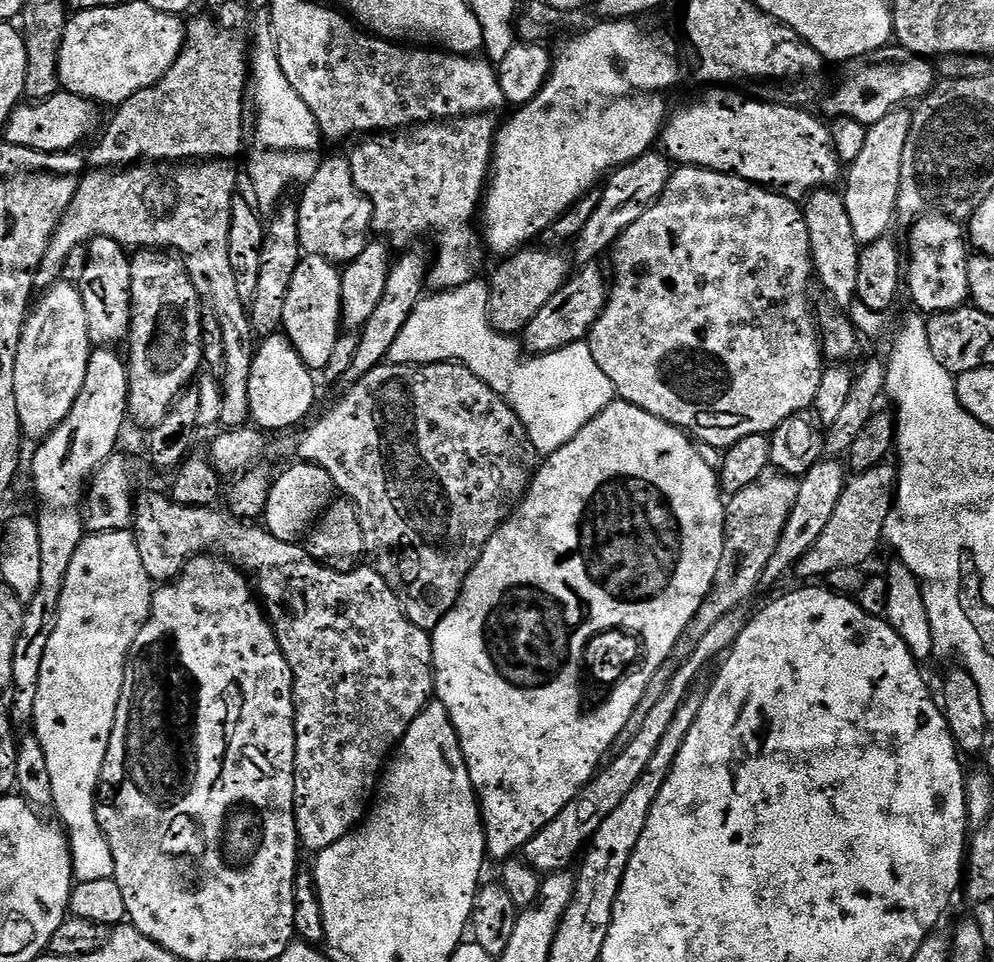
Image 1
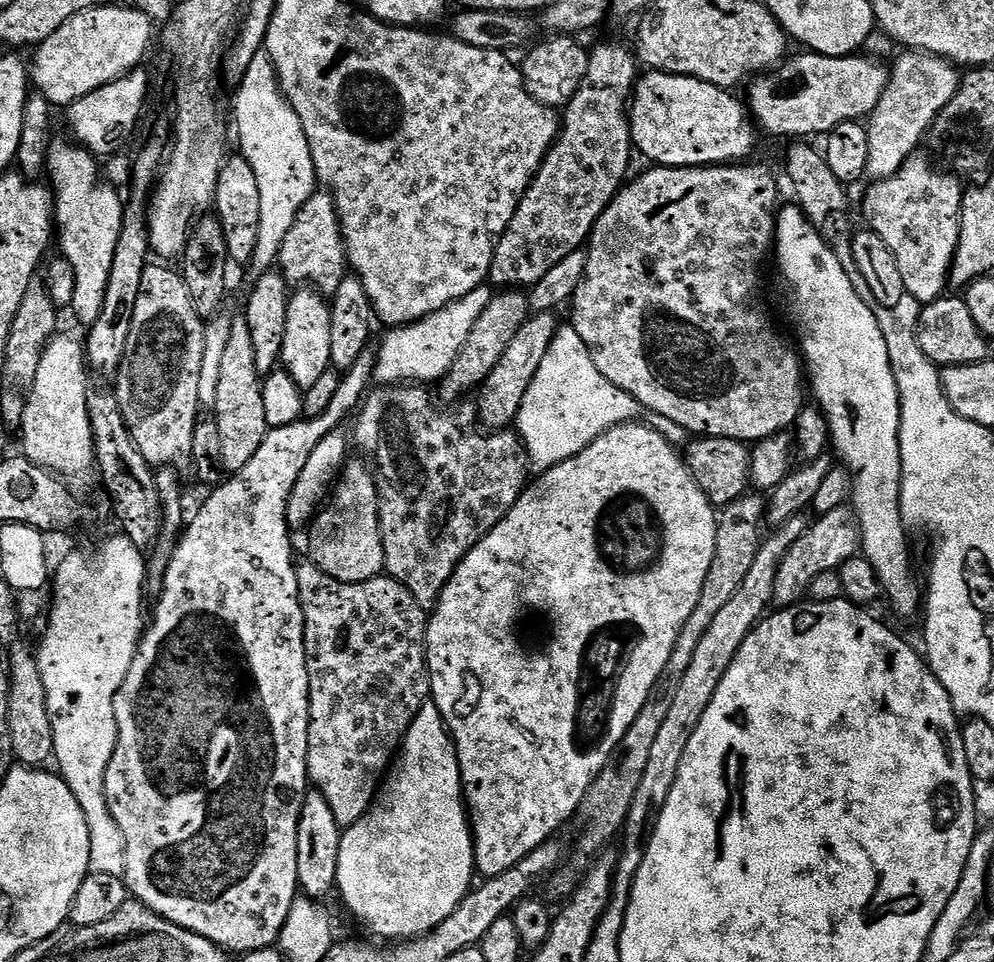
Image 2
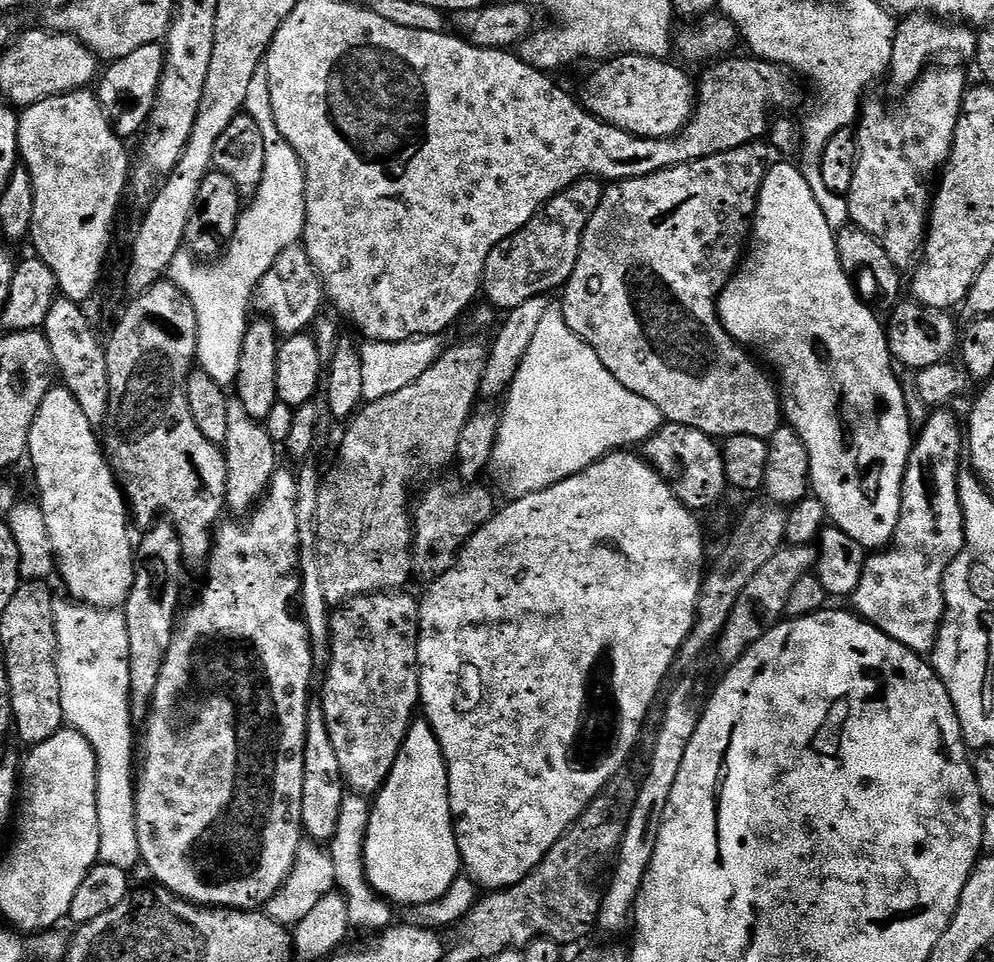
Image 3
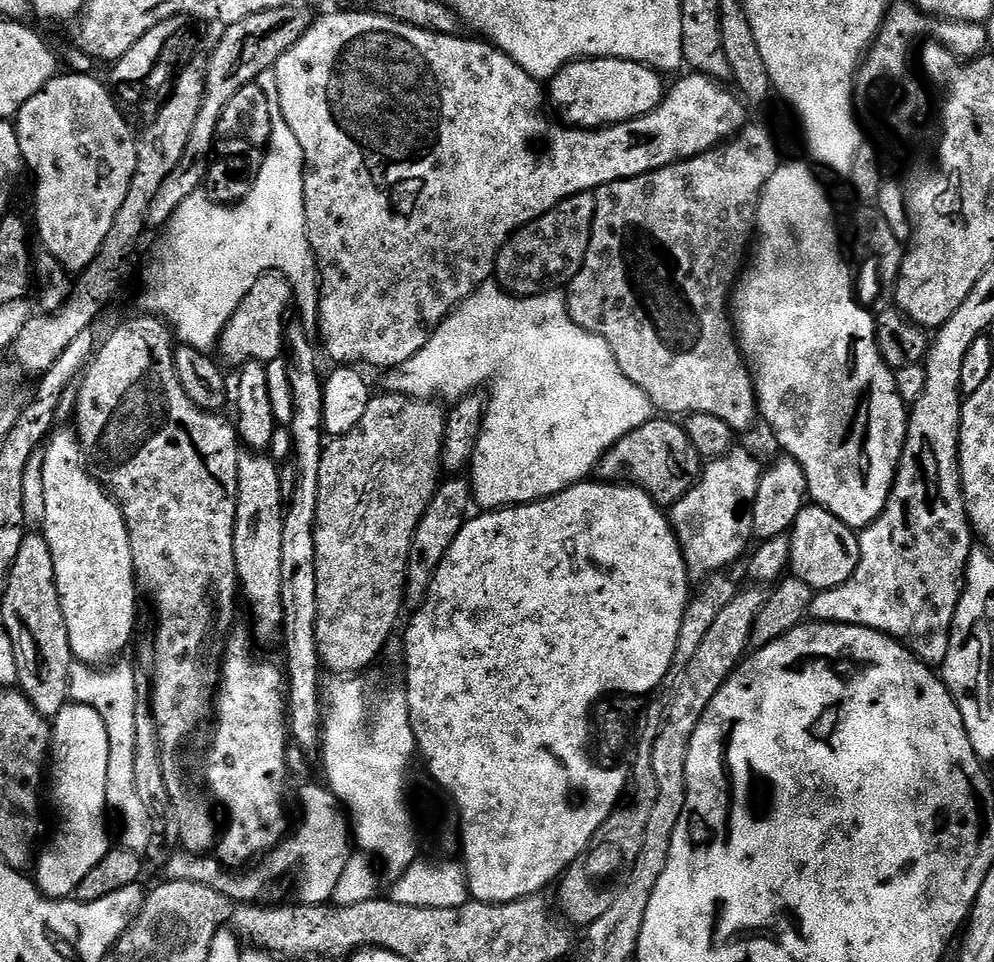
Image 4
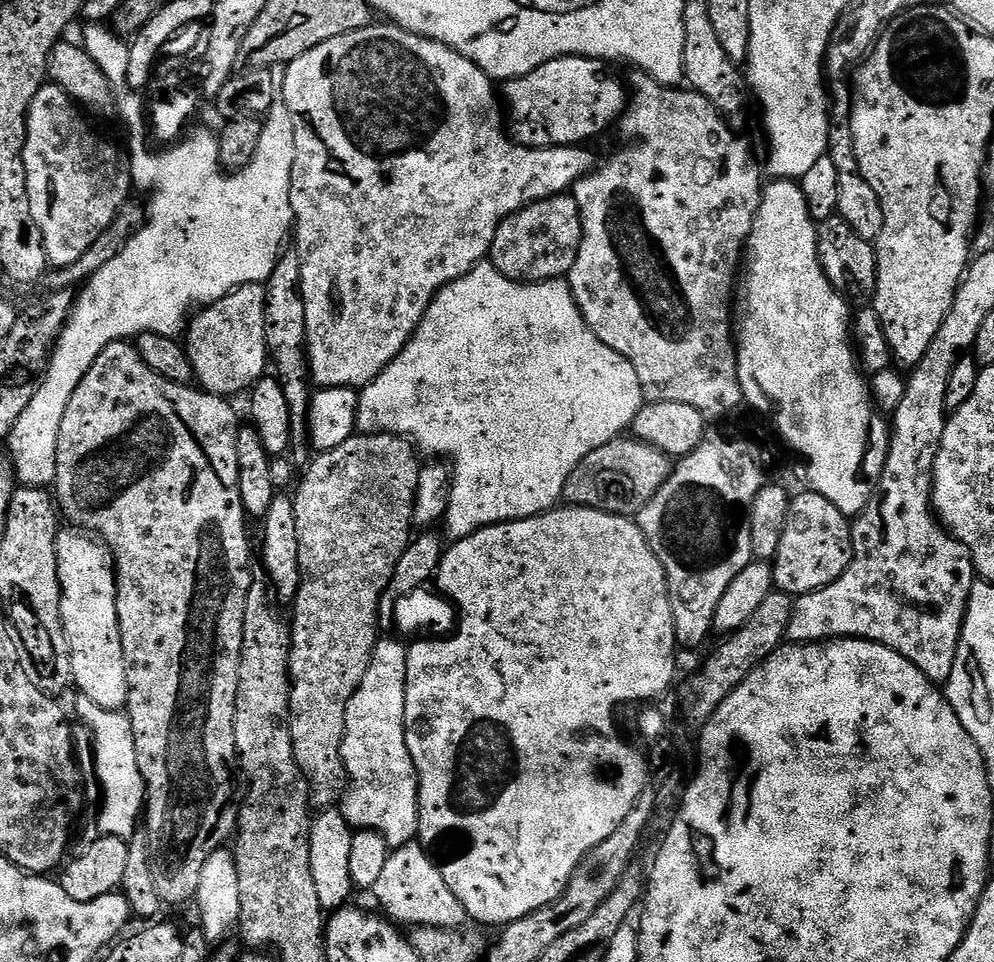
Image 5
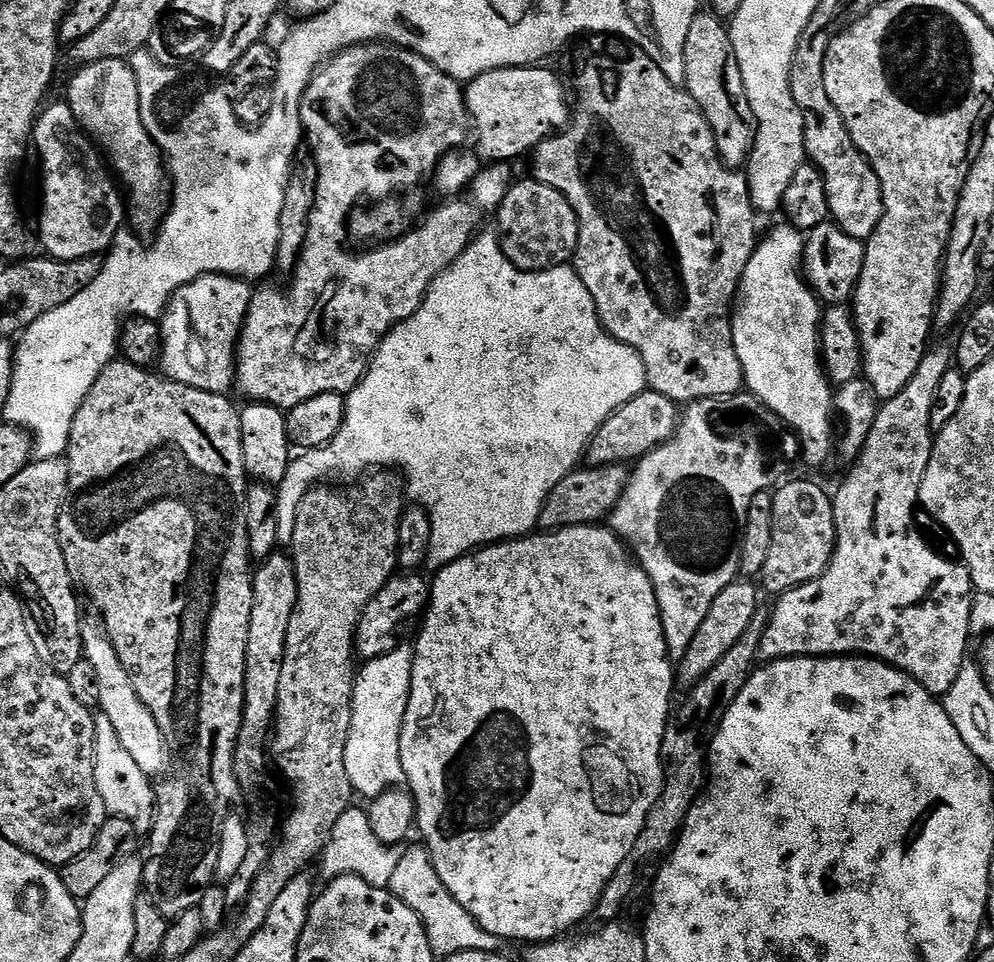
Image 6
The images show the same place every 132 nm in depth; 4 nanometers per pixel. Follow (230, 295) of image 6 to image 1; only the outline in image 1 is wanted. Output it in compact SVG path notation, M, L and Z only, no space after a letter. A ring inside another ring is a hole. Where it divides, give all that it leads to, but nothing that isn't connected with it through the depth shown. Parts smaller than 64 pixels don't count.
M348 156L321 159L314 178L303 185L298 199L298 236L304 256L326 258L337 266L346 266L370 243L373 235L372 204L358 190L352 177Z

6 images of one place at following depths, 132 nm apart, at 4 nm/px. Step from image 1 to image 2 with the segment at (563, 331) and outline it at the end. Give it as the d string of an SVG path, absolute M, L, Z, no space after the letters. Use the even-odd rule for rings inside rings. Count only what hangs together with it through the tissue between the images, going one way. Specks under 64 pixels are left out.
M537 312L529 317L514 334L510 346L498 358L498 366L490 370L488 377L478 389L475 397L476 415L479 423L487 431L502 432L515 425L522 398L526 398L526 390L530 390L530 382L534 382L534 374L538 374L538 366L542 366L542 358L546 358L546 350L550 350L550 342L554 342L556 331L562 326L556 312ZM480 396L480 397L479 397Z

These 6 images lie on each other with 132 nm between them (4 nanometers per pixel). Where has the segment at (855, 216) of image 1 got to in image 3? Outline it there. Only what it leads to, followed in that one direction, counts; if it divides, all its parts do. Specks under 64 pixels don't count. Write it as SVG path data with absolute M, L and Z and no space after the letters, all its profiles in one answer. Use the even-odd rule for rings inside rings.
M931 14L905 16L896 25L894 54L890 58L886 81L899 94L907 93L933 62L960 66L965 63L963 60L971 61L976 54L977 39L977 33L971 27L953 26Z

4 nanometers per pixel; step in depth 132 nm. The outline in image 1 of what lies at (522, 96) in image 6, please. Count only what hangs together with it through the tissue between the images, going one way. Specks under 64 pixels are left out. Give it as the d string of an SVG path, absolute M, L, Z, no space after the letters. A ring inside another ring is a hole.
M716 86L704 96L704 100L692 100L667 117L662 129L663 155L669 161L689 168L709 168L711 172L729 172L752 184L770 186L790 200L803 201L821 188L832 188L835 180L842 176L842 163L836 154L831 130L827 123L811 116L811 111L800 106L787 104L770 104L759 98Z

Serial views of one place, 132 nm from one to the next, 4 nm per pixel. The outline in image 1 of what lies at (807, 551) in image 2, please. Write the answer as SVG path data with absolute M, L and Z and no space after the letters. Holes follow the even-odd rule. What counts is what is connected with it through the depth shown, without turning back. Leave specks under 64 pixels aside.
M885 462L879 464L874 470L853 475L844 485L842 498L838 498L838 510L834 510L834 515L826 525L826 530L822 530L822 538L810 546L810 550L794 569L795 575L800 575L804 582L816 582L819 578L827 578L830 570L838 570L845 566L854 566L855 568L864 568L867 560L876 552L876 547L881 547L884 539L884 527L886 518L890 514L893 503L896 498L896 485L898 483L898 472L895 467L891 468L891 463Z

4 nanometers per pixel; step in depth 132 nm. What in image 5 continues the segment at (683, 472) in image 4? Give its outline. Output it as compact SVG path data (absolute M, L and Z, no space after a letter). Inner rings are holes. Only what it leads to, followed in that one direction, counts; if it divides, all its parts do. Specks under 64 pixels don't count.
M635 438L611 440L606 442L606 446L598 446L598 450L594 450L594 454L586 454L586 458L582 458L582 462L574 470L574 474L570 474L570 478L566 478L562 500L568 506L597 508L615 516L632 518L647 506L650 498L654 498L654 494L658 494L660 487L668 481L668 475L672 472L673 467L673 461L667 454L646 442Z

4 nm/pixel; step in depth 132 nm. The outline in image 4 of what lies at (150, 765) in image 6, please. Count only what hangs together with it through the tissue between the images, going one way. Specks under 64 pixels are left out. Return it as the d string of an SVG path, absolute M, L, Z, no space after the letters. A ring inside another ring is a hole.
M53 431L43 447L42 459L44 462L42 494L46 498L42 535L50 546L50 554L54 558L54 578L58 586L62 618L66 618L70 650L81 664L108 666L131 642L132 631L136 628L138 585L128 527L122 510L116 505L115 500L104 491L99 482L93 479L92 473L82 463L80 442L76 439L75 431Z

